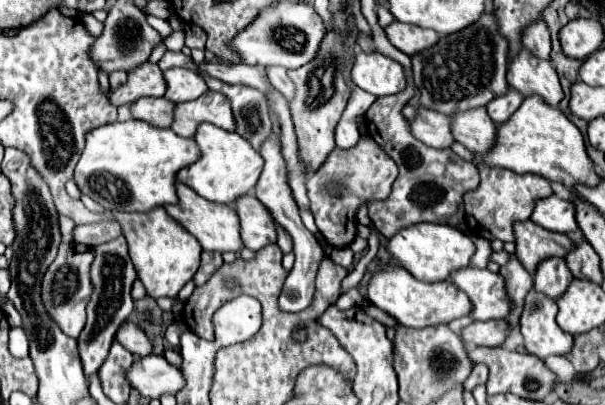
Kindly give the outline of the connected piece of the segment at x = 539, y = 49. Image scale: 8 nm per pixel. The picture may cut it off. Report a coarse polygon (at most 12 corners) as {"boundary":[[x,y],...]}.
{"boundary":[[543,17],[531,21],[523,45],[541,59],[549,59],[551,41]]}

